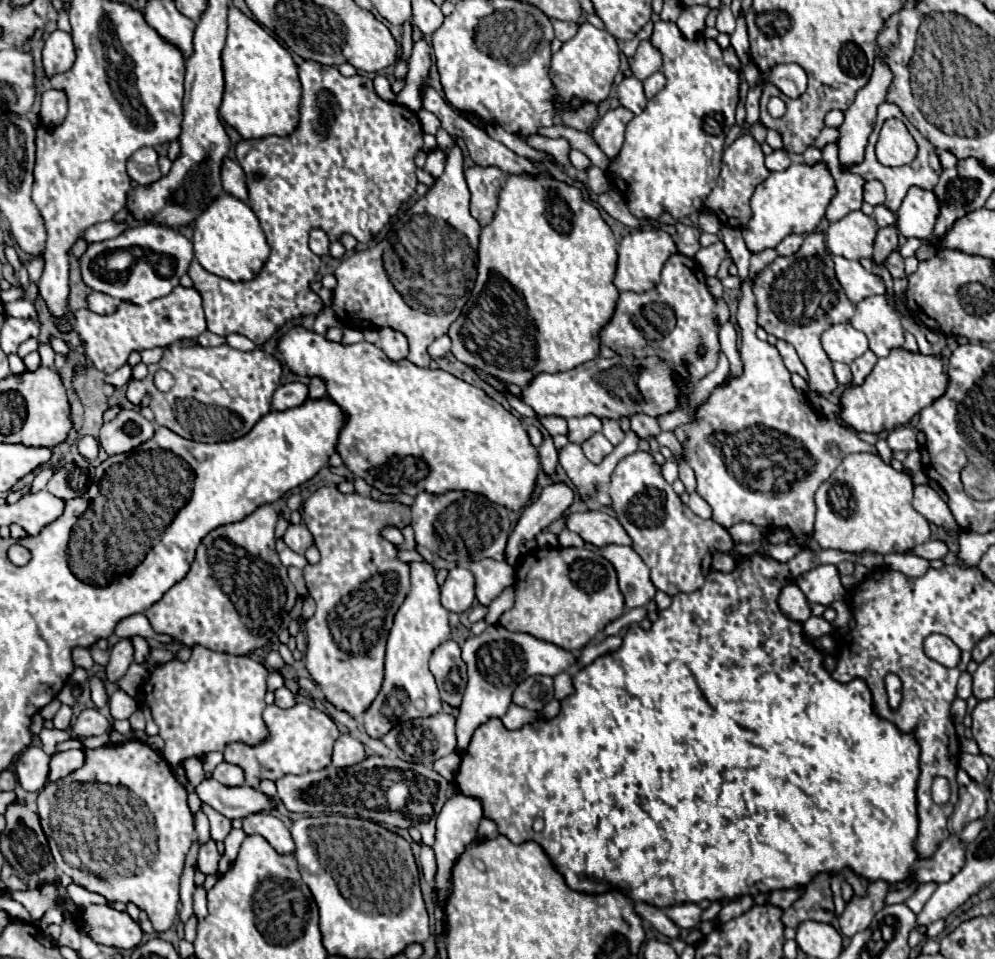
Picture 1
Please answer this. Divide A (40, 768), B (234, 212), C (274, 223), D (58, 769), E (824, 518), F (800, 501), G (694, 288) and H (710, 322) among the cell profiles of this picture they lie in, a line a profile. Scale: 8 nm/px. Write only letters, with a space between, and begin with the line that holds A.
A
B
C
D
E
F
G H

